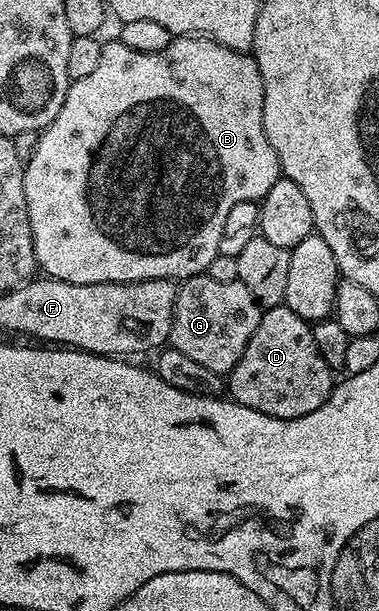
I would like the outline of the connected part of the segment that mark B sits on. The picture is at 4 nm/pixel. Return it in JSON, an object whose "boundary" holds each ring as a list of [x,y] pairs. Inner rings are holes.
{"boundary":[[[202,36],[176,37],[164,50],[157,52],[156,54],[133,52],[129,48],[125,48],[123,42],[112,40],[110,43],[108,41],[101,52],[101,60],[97,63],[97,69],[95,69],[89,76],[81,76],[81,80],[71,83],[71,87],[69,87],[67,95],[65,96],[65,104],[61,104],[61,112],[57,112],[53,124],[46,126],[46,128],[38,135],[38,138],[39,143],[36,144],[35,151],[32,152],[31,158],[29,154],[23,167],[25,202],[27,204],[27,211],[29,212],[29,224],[31,225],[31,231],[33,232],[35,261],[38,269],[42,271],[46,277],[65,280],[66,282],[72,282],[73,284],[144,282],[145,280],[157,280],[158,278],[186,280],[195,277],[197,274],[206,272],[214,258],[220,255],[219,245],[221,244],[221,228],[225,224],[225,216],[229,216],[229,212],[234,206],[258,203],[269,192],[269,188],[273,188],[273,184],[281,176],[279,157],[277,156],[277,152],[273,152],[273,144],[269,144],[269,140],[265,136],[265,128],[263,127],[263,81],[261,80],[259,65],[255,63],[254,57],[252,57],[250,53],[234,50],[228,46],[223,46],[219,42],[213,41],[212,38],[204,38]]]}

